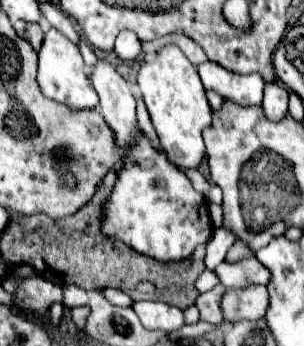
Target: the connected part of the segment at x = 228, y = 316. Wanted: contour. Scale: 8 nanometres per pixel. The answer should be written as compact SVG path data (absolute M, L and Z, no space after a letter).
M247 285L239 289L227 289L221 299L223 325L235 325L239 321L259 321L265 315L269 293L265 285Z

